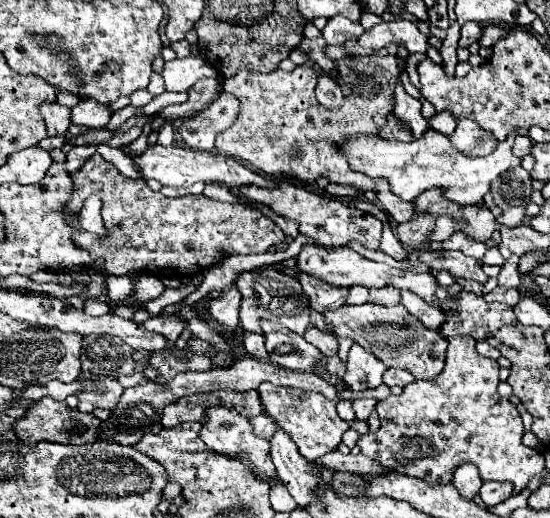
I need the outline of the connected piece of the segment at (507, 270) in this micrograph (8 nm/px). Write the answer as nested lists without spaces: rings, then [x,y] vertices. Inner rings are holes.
[[[510,257],[504,267],[502,267],[502,273],[498,277],[498,285],[502,287],[518,287],[520,285],[520,273],[518,273],[518,257]]]

